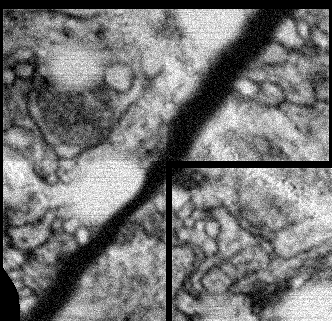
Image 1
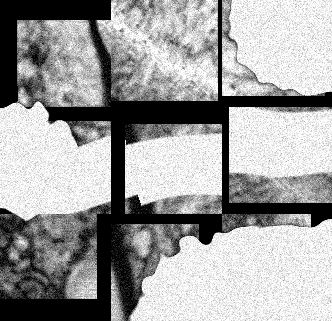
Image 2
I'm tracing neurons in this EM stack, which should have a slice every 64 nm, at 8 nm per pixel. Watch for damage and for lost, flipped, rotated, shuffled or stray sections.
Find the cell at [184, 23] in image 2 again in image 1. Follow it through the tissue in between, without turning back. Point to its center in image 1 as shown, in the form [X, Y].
[141, 120]

